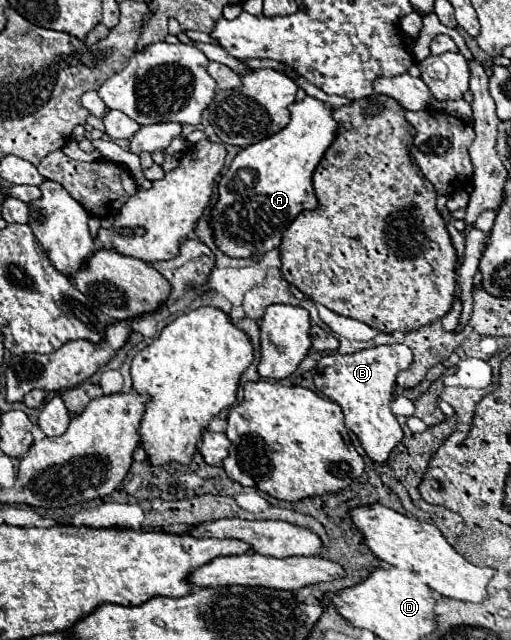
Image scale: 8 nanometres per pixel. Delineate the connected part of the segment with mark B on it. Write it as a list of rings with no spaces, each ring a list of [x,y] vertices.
[[[379,345],[373,349],[363,349],[351,355],[327,353],[319,359],[315,367],[317,389],[345,413],[345,425],[361,441],[365,453],[373,461],[387,461],[391,449],[403,439],[403,431],[391,413],[391,397],[395,391],[395,379],[399,371],[407,369],[413,361],[413,353],[405,345]]]

